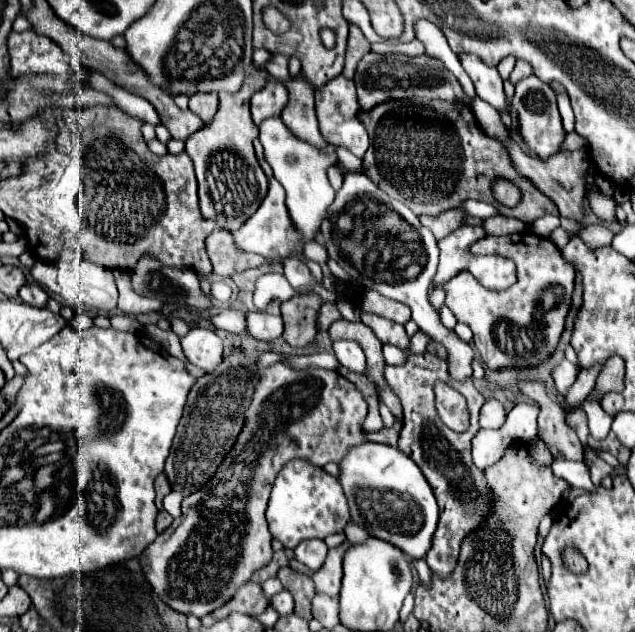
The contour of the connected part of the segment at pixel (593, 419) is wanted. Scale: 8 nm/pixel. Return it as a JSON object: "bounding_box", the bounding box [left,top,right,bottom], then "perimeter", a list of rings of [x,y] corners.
{"bounding_box":[582,400,612,442],"perimeter":[[[594,400],[594,402],[584,402],[582,404],[586,416],[588,416],[588,428],[590,428],[590,436],[596,440],[596,442],[602,442],[608,432],[610,432],[610,426],[612,426],[612,416],[608,416],[600,402]]]}

